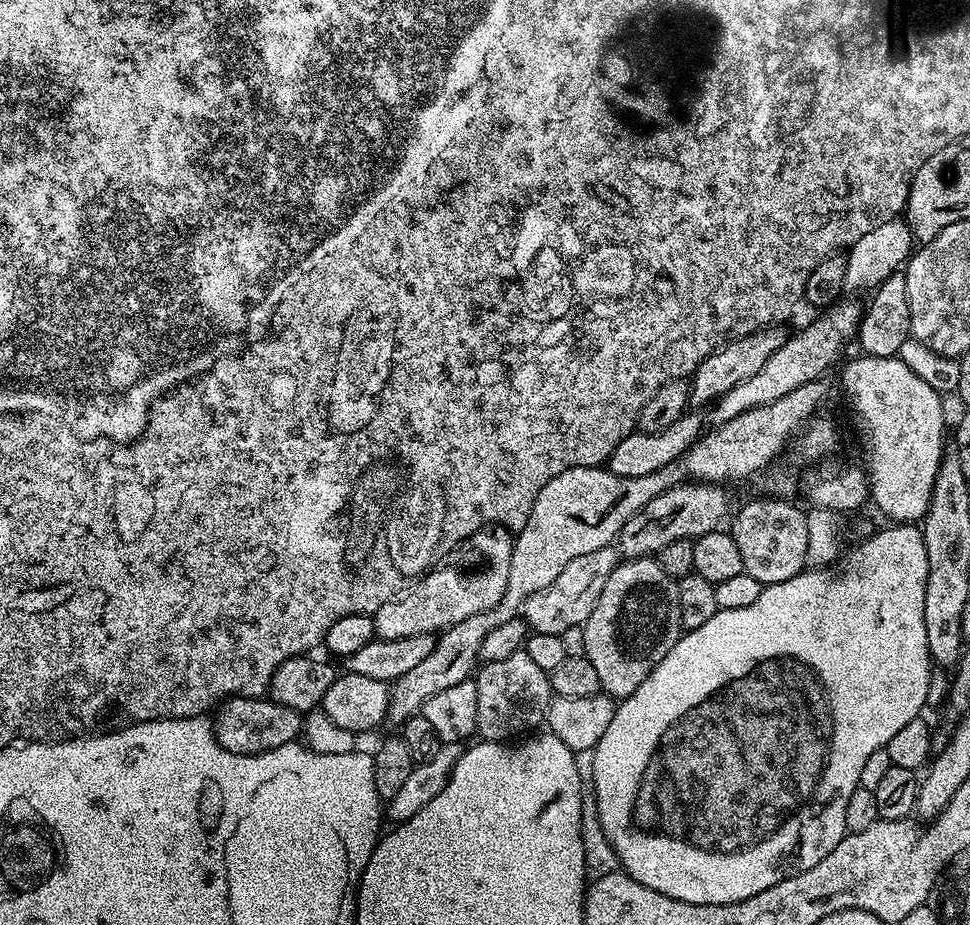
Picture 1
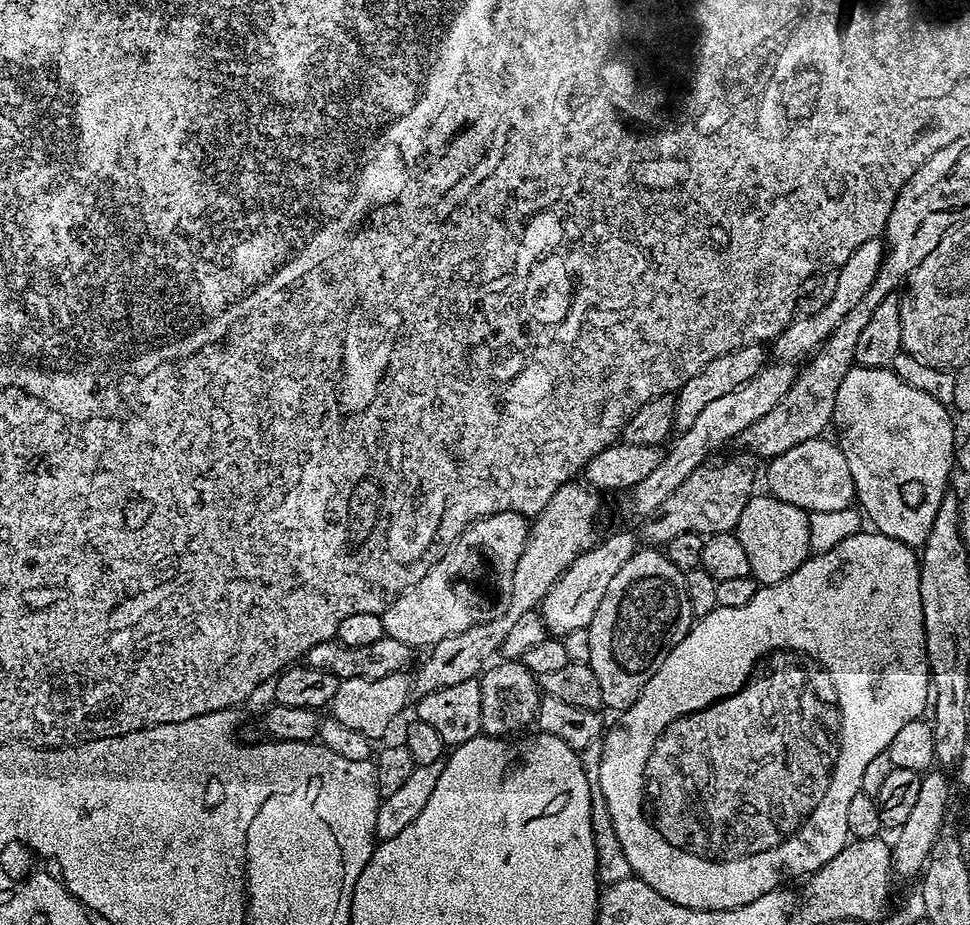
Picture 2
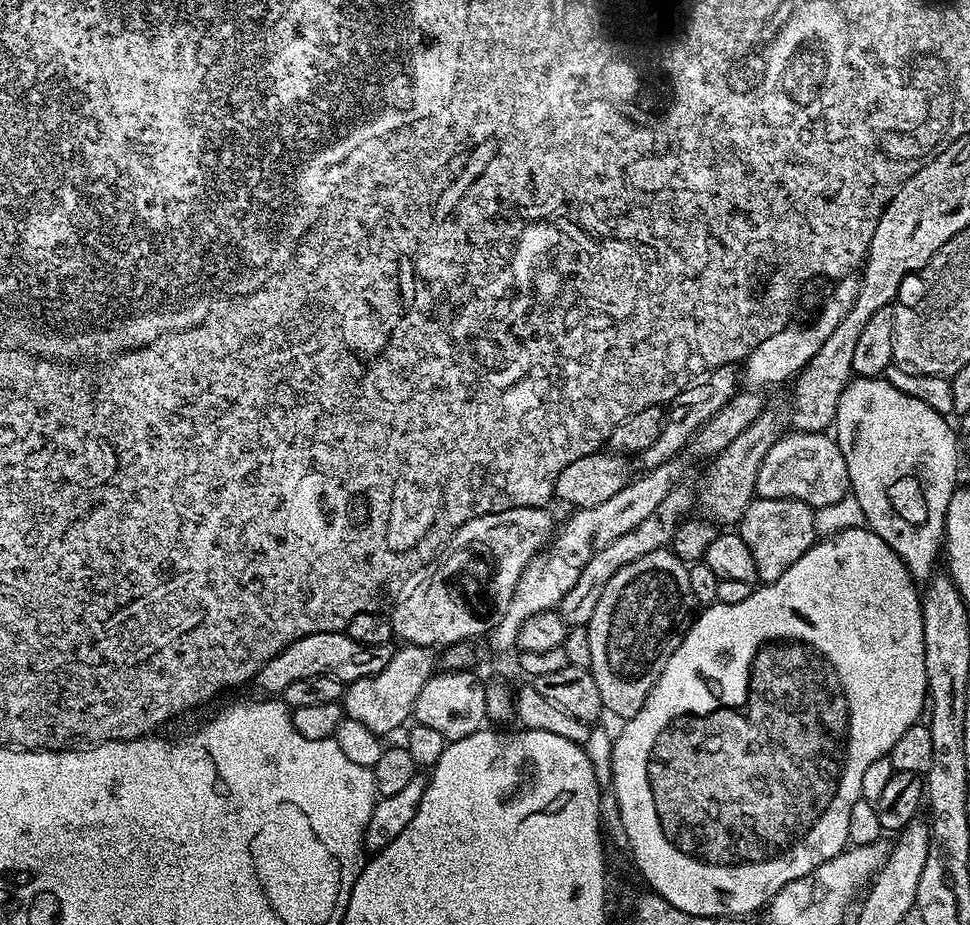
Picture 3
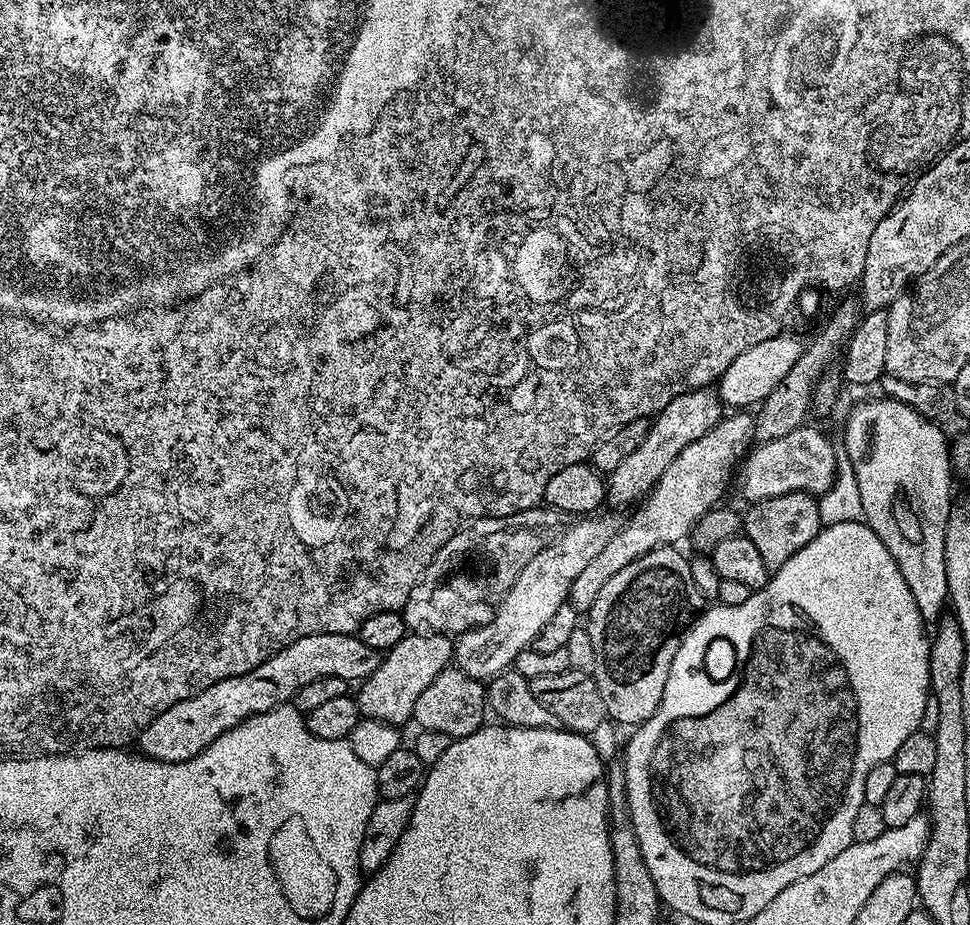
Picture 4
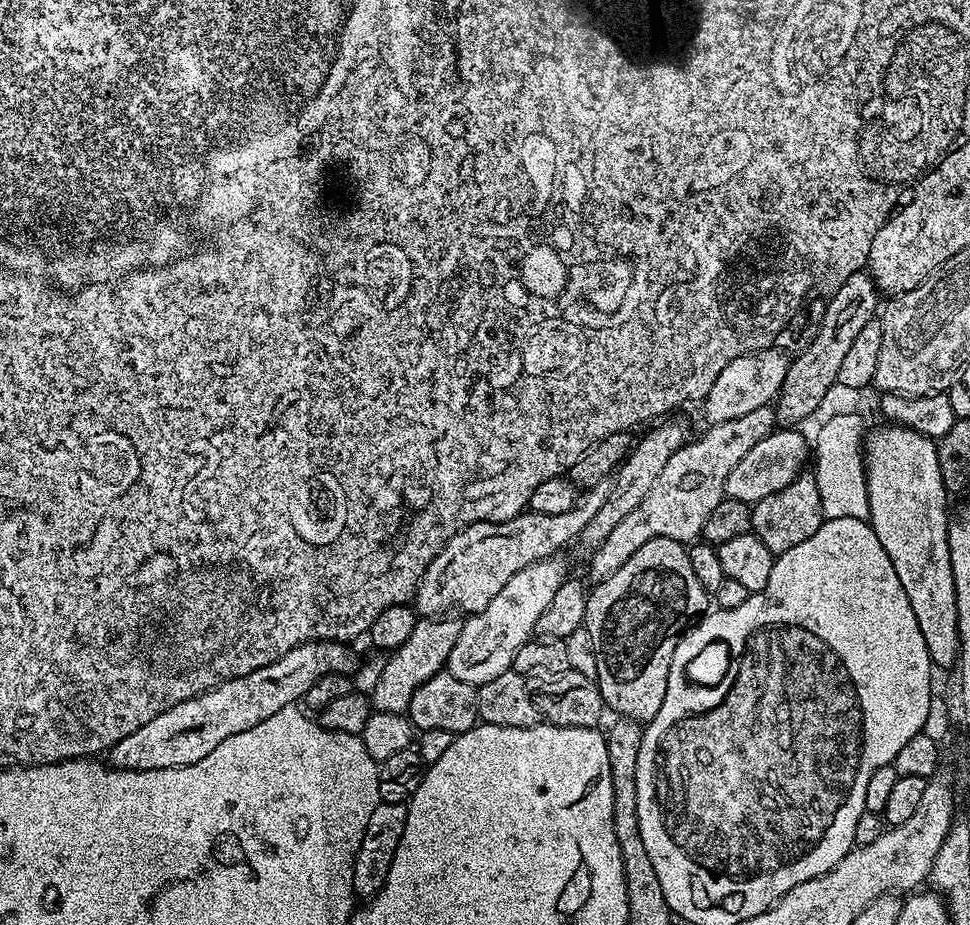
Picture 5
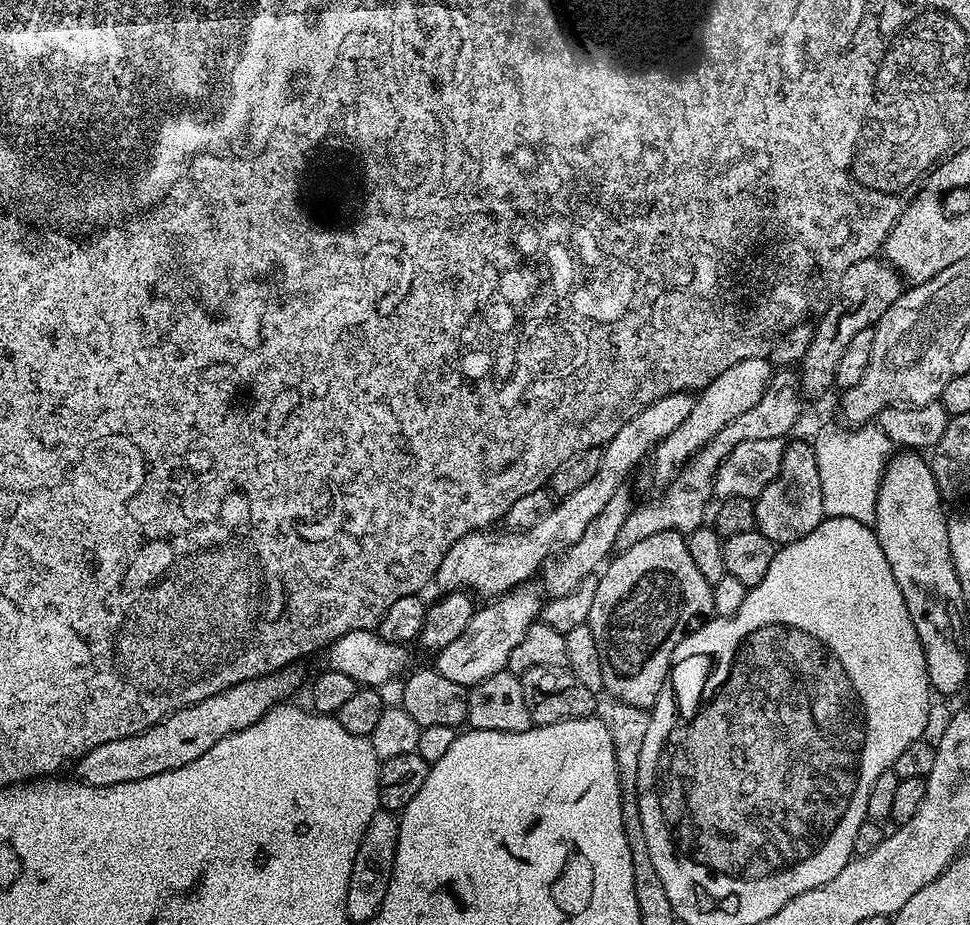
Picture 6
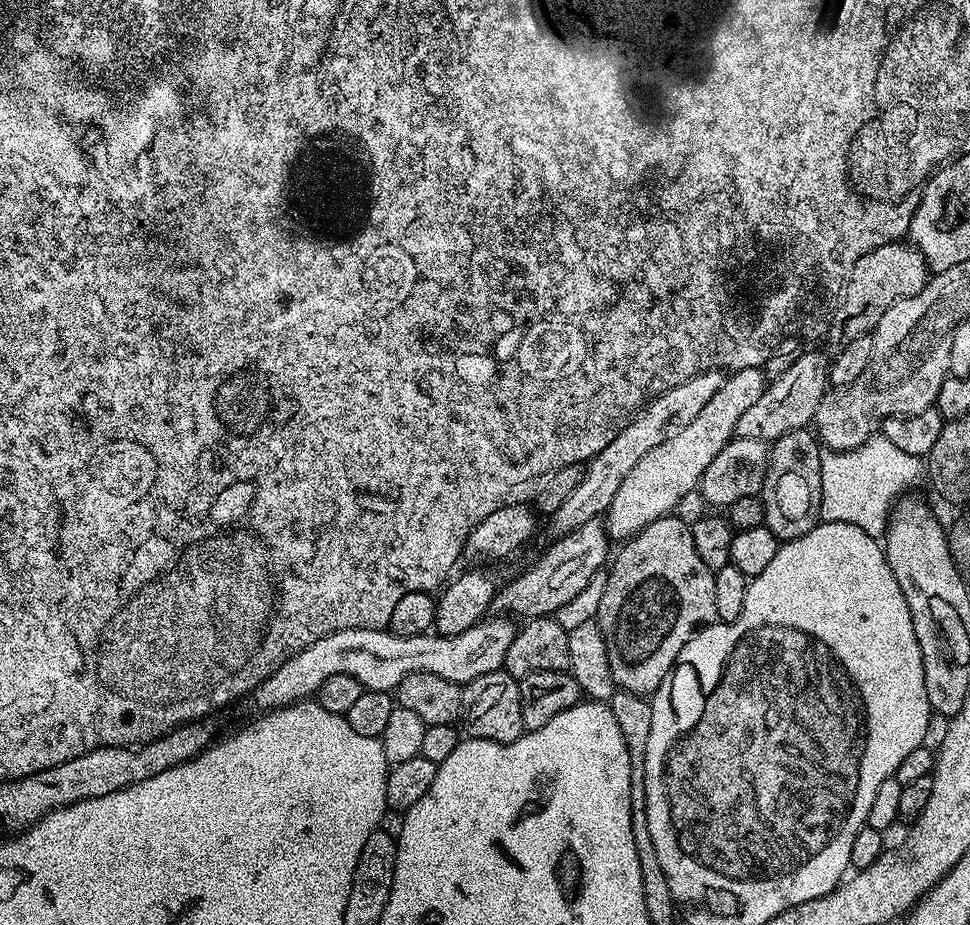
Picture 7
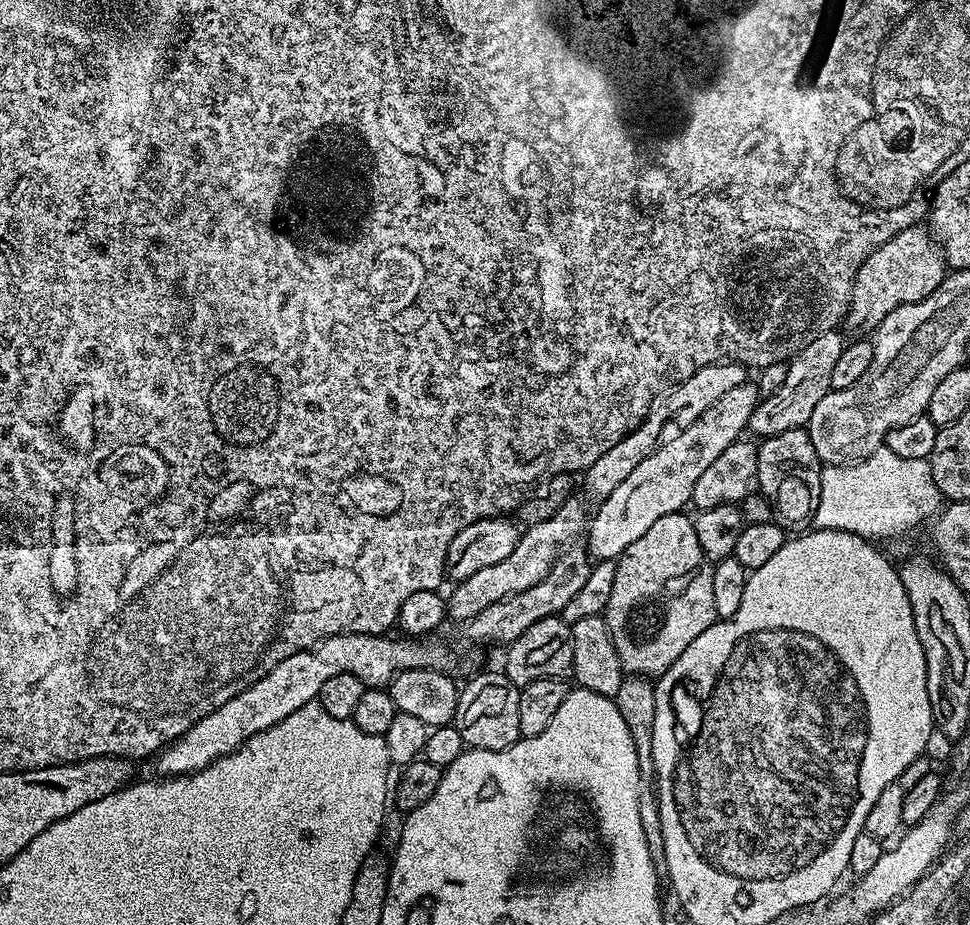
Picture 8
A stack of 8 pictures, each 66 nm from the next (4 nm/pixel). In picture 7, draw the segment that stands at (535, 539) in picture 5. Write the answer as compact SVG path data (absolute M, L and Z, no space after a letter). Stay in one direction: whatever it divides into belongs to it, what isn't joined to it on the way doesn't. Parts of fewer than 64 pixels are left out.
M720 370L710 372L699 372L694 378L687 380L682 386L667 388L660 396L648 401L631 420L625 424L624 429L616 435L614 442L606 446L606 450L595 453L592 459L587 461L584 468L582 482L578 482L578 490L558 506L558 510L551 513L553 537L565 536L582 526L586 522L603 517L607 513L609 506L614 502L614 494L618 494L618 486L622 486L622 478L634 470L634 466L654 446L662 446L666 438L674 438L681 430L686 430L690 426L702 406L718 394L718 386L722 386L725 373Z

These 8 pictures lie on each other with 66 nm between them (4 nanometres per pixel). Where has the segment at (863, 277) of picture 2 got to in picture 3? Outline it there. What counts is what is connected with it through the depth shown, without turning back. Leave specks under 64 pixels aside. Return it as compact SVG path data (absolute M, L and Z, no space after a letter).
M856 274L839 277L835 281L832 293L824 300L824 305L820 308L820 313L812 320L812 325L807 328L804 324L790 322L778 334L773 334L771 338L766 338L762 346L758 346L743 361L742 380L744 380L749 389L764 390L767 384L780 384L783 380L791 381L801 370L818 354L822 342L830 338L830 334L838 327L838 322L850 314L850 306L854 306L854 298L858 298L860 289L860 277Z

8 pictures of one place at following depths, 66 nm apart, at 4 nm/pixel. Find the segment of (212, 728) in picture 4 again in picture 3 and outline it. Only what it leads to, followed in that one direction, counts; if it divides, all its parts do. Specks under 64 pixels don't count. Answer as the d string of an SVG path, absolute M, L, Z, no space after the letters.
M347 631L306 634L306 638L298 638L292 644L286 645L274 658L270 658L270 662L266 662L262 670L256 673L254 684L268 692L264 694L283 694L290 682L298 682L302 678L329 676L341 682L370 678L386 670L393 651L392 644L366 646L362 642L354 642L354 638L350 638Z

